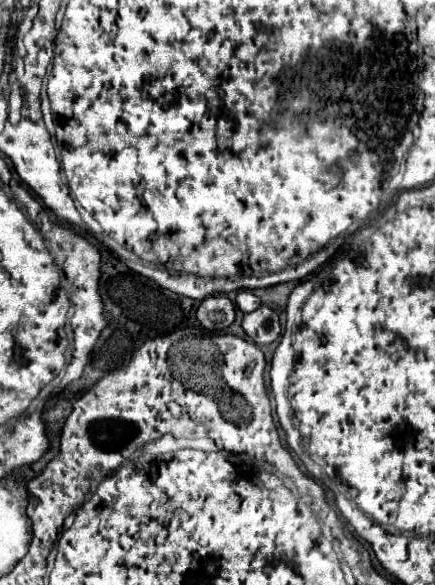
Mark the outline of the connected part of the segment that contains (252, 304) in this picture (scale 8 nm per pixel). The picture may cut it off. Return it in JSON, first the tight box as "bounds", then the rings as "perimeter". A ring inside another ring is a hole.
{"bounds":[237,290,261,312],"perimeter":[[[241,290],[239,294],[237,294],[237,308],[241,310],[241,312],[253,312],[253,310],[257,310],[259,306],[261,306],[261,300],[253,294],[253,292],[247,292],[247,290]]]}

